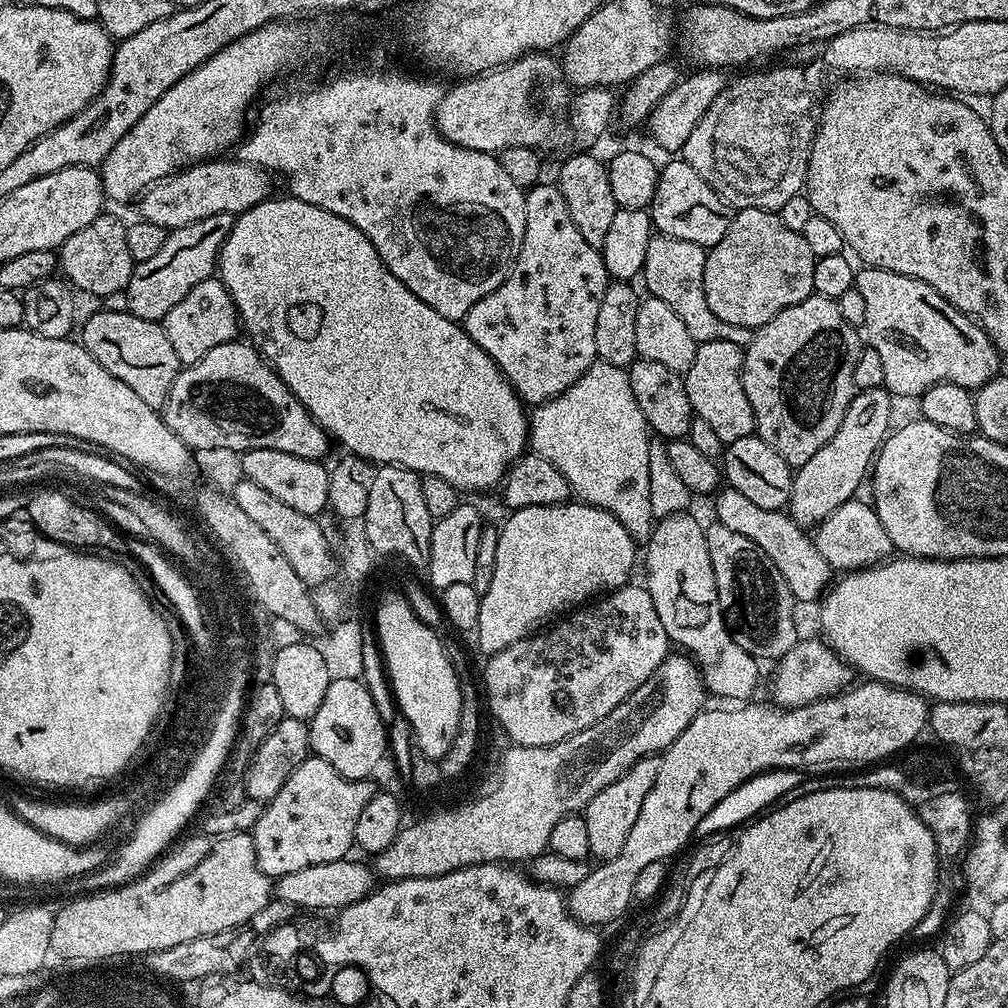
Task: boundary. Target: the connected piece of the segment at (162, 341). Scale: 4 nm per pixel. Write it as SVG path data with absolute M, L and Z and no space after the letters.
M100 310L85 322L82 343L110 375L118 382L126 382L146 406L163 409L170 386L174 386L174 378L182 367L174 346L170 346L170 338L166 338L163 323L138 318L129 311Z

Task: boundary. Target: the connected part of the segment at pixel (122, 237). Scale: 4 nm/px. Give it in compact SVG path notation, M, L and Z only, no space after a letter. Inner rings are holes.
M101 214L90 222L90 226L82 226L78 234L70 234L66 242L58 249L58 268L63 279L73 289L81 288L92 296L105 298L115 291L125 291L132 277L134 261L130 254L130 246L126 246L126 230L128 224L116 216Z

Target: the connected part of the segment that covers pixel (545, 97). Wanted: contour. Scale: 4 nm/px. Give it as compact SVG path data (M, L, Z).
M526 52L516 60L504 64L500 68L494 68L490 72L481 72L479 76L469 76L456 82L456 85L445 91L442 99L436 103L436 128L440 131L441 136L452 144L458 145L459 148L469 148L470 150L478 150L489 154L499 154L502 150L506 150L510 146L526 146L537 150L544 150L544 147L551 142L556 136L556 115L563 113L566 108L566 96L564 100L564 88L566 89L564 79L564 69L558 63L557 57L548 52Z

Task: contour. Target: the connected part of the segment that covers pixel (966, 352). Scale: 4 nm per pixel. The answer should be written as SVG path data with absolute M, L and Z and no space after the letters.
M864 266L855 273L854 287L866 301L866 322L862 328L866 333L867 343L874 350L878 350L878 358L882 358L883 387L887 388L893 397L918 398L935 384L953 384L975 390L1001 375L1000 351L986 334L984 327L962 310L950 306L950 302L946 302L946 298L942 298L942 294L938 294L934 286L926 286L926 282L910 278L906 274L894 274L885 268Z

